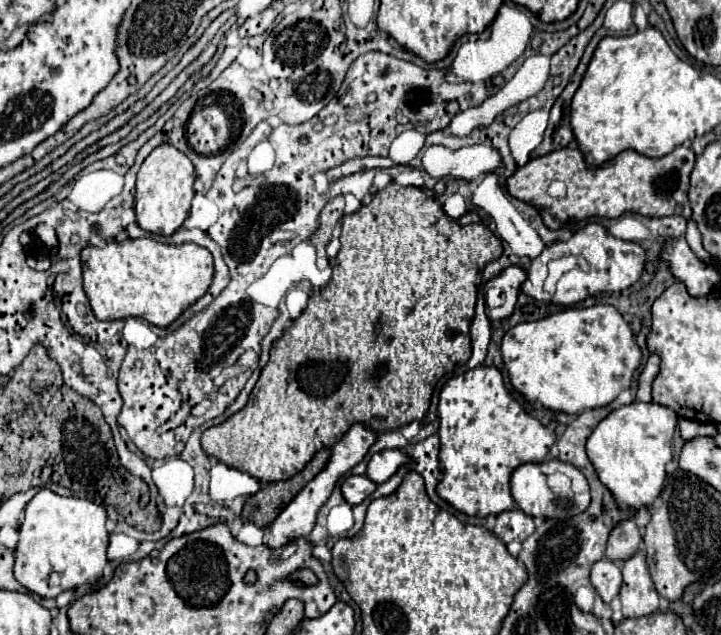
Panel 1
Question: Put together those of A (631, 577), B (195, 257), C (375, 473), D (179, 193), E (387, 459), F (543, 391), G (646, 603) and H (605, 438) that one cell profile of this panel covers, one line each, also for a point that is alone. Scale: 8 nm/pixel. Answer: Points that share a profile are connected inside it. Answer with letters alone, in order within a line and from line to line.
A G
B
C E
D
F
H

